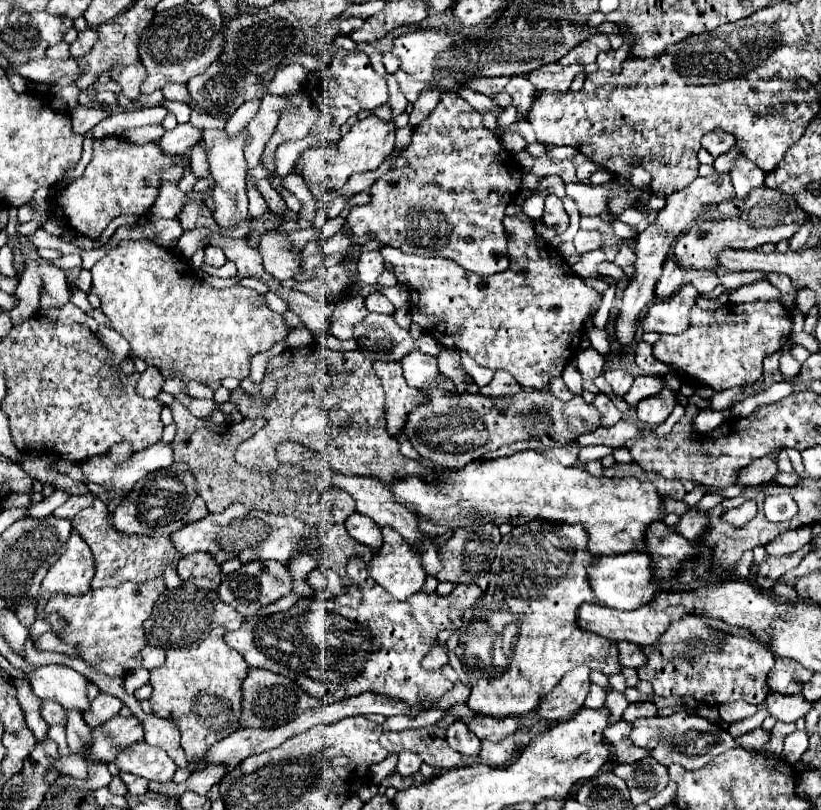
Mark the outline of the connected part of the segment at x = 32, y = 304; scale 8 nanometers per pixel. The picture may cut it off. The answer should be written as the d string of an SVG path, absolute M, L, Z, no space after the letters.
M31 259L25 261L27 261L27 271L21 275L19 287L15 291L15 295L19 297L19 305L13 311L9 311L13 323L21 323L39 311L39 289L43 281L37 273L37 265Z

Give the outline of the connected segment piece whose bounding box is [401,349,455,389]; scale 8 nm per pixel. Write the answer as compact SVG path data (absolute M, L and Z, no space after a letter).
M421 349L409 351L401 359L401 365L403 365L403 373L405 373L405 379L407 379L409 387L421 389L421 387L431 387L433 383L441 383L441 387L449 387L449 389L455 387L455 383L449 377L437 379L437 371L439 371L437 369L437 359L423 353Z

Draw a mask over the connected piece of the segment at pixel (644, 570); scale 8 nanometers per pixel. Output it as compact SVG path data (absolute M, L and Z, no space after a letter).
M613 555L613 557L599 557L589 567L589 577L593 583L593 591L599 597L599 601L613 609L637 609L653 599L657 591L661 591L659 583L653 579L653 573L649 569L651 557L649 555Z

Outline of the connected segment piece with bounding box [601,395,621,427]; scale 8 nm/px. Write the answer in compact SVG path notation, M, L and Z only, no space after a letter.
M605 395L605 409L603 409L603 425L609 427L609 425L615 425L617 421L621 421L621 411L613 405L613 401Z

